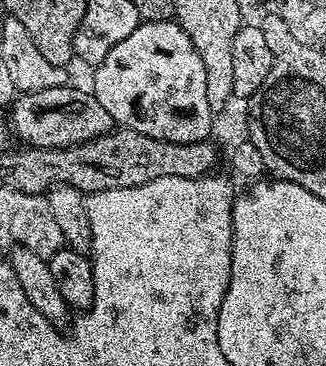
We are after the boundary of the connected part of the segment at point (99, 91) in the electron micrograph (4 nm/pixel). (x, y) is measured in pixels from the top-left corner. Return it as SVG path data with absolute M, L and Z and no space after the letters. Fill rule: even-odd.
M143 21L136 28L136 32L132 32L132 36L120 40L120 44L116 44L116 48L112 48L108 56L104 56L102 63L93 67L92 74L92 93L119 127L144 132L144 136L152 136L156 140L180 144L205 142L211 137L216 114L208 104L204 64L196 48L192 48L192 40L188 40L177 21Z

